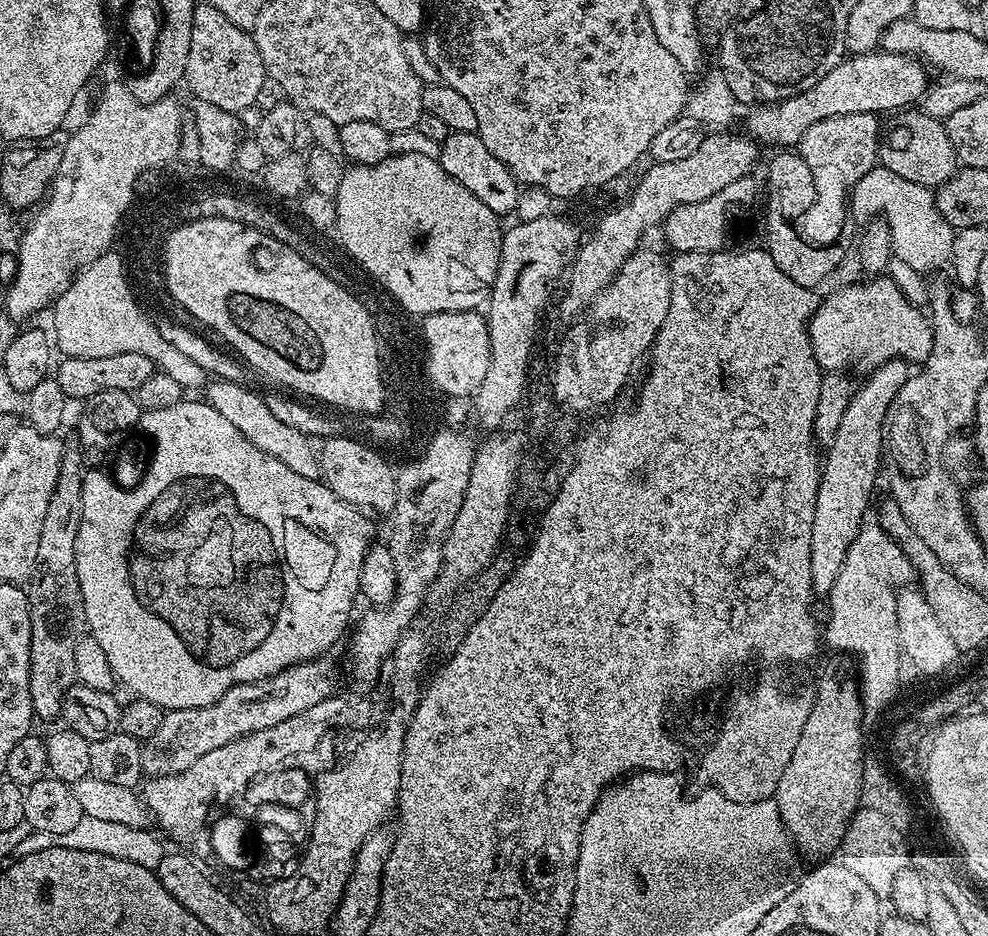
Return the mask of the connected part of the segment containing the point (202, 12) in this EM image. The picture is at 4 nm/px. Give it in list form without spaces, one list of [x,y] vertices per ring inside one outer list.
[[[207,2],[197,3],[194,26],[190,26],[190,58],[186,58],[183,83],[188,84],[195,99],[244,114],[266,85],[262,54],[258,54],[251,31],[234,26],[226,14],[214,10]]]

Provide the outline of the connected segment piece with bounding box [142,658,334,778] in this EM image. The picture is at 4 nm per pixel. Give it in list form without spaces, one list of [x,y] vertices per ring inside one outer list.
[[[324,658],[308,660],[305,664],[296,664],[293,668],[279,672],[277,676],[269,676],[267,680],[239,684],[226,690],[222,698],[210,702],[210,706],[165,711],[158,731],[143,741],[144,776],[151,778],[178,774],[186,770],[186,766],[194,766],[194,762],[198,762],[202,754],[218,750],[218,746],[226,746],[258,730],[270,730],[270,726],[278,726],[278,722],[286,722],[286,718],[294,718],[294,714],[302,714],[302,710],[318,706],[318,702],[322,702],[334,692],[334,687],[332,688],[331,682],[328,681],[326,661]]]

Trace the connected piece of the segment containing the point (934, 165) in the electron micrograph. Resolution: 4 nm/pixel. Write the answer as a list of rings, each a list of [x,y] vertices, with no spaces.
[[[904,110],[896,118],[879,137],[879,167],[894,170],[894,174],[918,182],[923,188],[939,188],[958,170],[956,151],[948,137],[947,127],[923,110]]]

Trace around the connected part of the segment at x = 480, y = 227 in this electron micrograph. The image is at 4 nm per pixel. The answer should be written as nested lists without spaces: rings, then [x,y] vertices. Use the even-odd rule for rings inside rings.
[[[398,152],[377,164],[352,164],[341,176],[340,182],[336,186],[334,201],[337,208],[337,222],[334,232],[335,235],[340,235],[339,247],[348,256],[352,255],[357,260],[355,263],[361,269],[364,267],[406,311],[413,312],[417,318],[439,312],[470,312],[479,309],[492,295],[492,283],[500,261],[501,221],[495,212],[482,206],[482,202],[478,202],[478,198],[474,198],[474,194],[470,194],[470,190],[466,190],[466,186],[462,186],[462,182],[454,182],[454,178],[450,178],[450,174],[446,174],[446,170],[442,170],[439,160],[426,158],[426,154]]]

